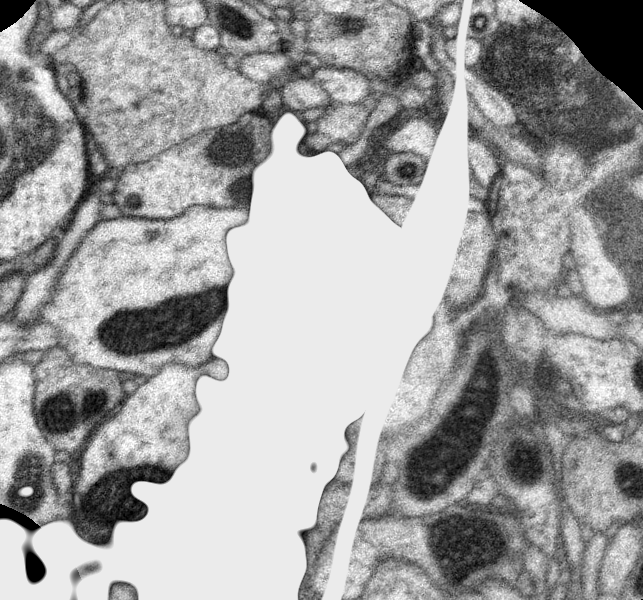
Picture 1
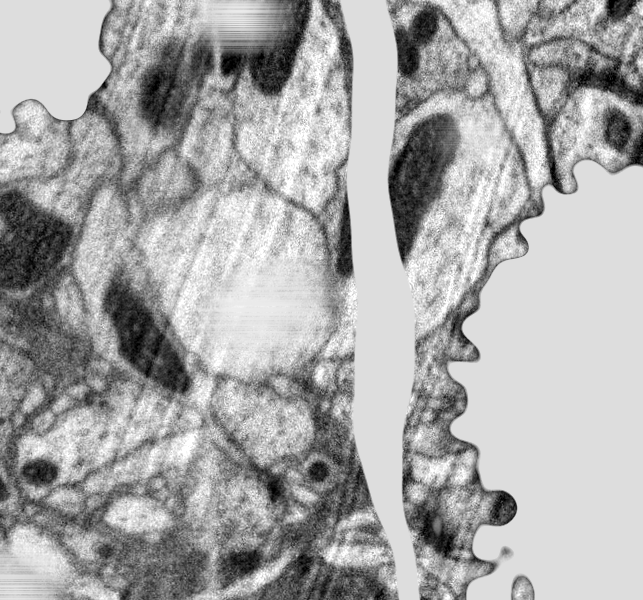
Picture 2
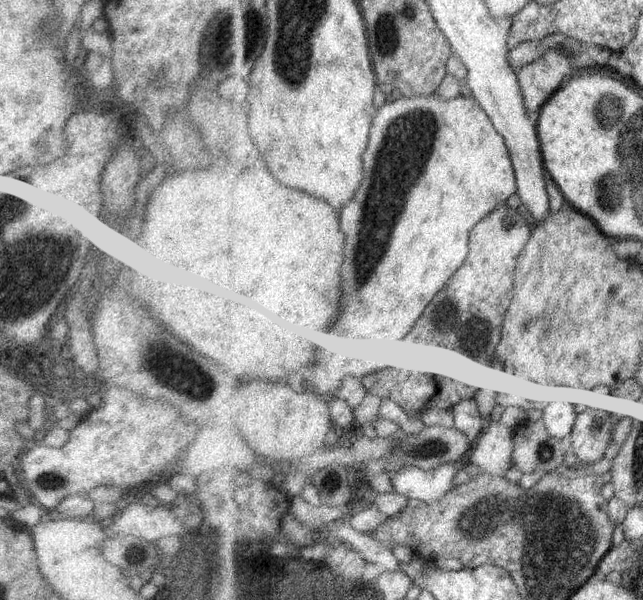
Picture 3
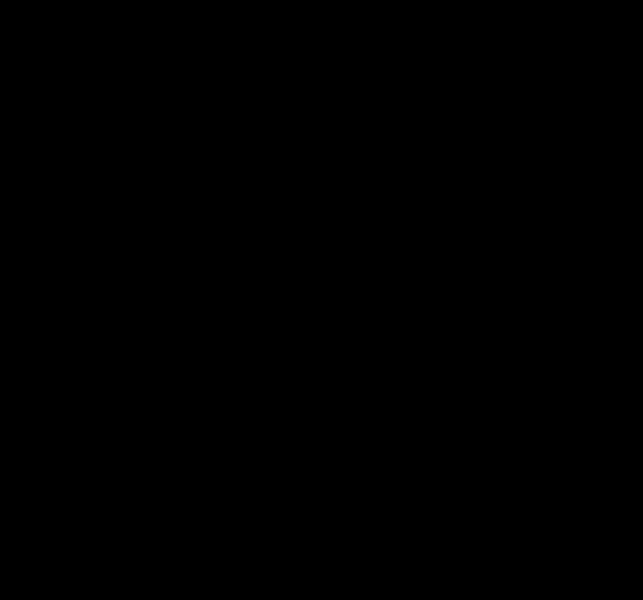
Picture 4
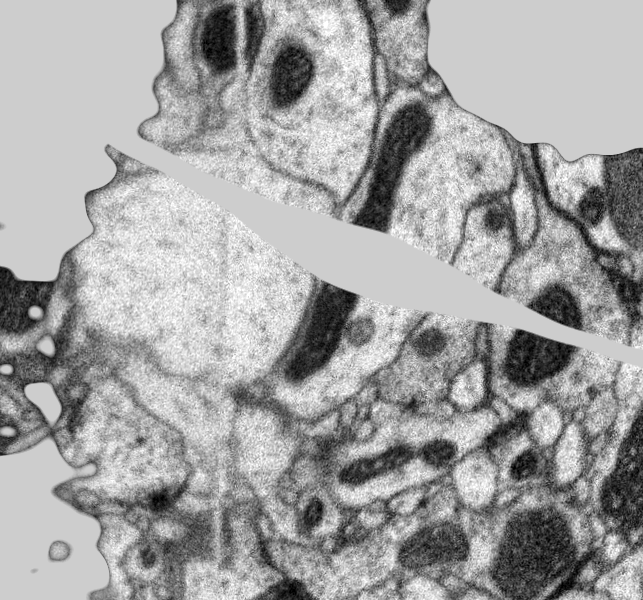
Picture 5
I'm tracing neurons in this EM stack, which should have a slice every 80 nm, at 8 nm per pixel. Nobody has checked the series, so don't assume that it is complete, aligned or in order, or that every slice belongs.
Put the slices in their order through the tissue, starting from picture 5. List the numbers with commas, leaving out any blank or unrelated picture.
5, 3, 2, 1

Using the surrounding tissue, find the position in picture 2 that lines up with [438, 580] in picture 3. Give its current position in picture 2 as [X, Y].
[452, 572]

